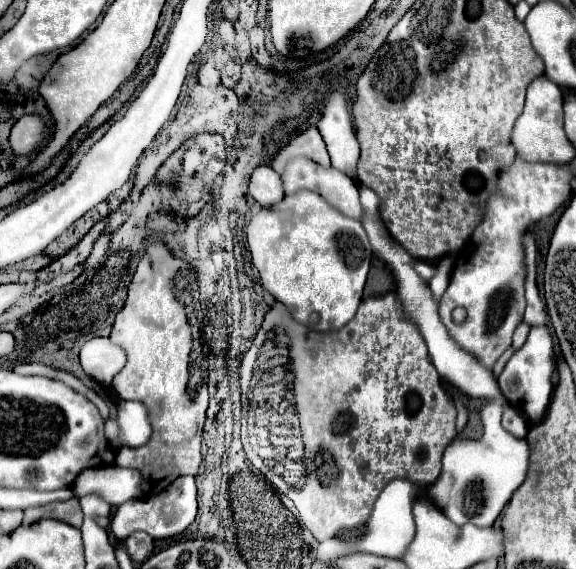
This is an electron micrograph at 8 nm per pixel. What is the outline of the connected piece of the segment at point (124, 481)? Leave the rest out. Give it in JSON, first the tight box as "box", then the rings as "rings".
{"box":[72,466,142,506],"rings":[[[106,466],[106,468],[88,468],[78,474],[72,484],[76,498],[88,494],[98,494],[110,506],[120,506],[124,502],[142,500],[142,474],[134,468]]]}

